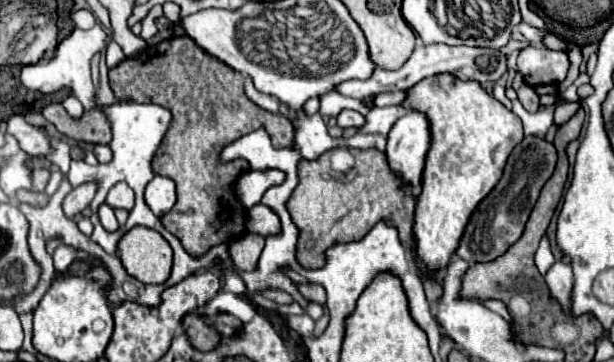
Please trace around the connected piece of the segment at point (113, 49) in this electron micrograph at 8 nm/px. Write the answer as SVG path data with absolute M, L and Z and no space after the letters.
M111 41L105 51L105 60L109 68L113 68L118 65L123 59L126 59L122 49L115 43Z

